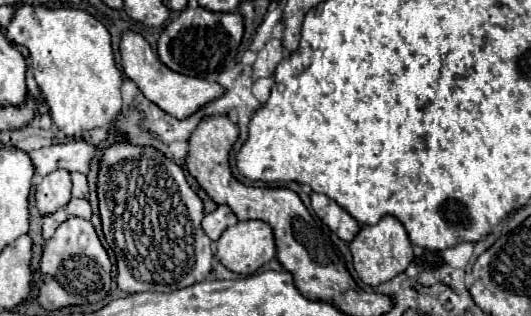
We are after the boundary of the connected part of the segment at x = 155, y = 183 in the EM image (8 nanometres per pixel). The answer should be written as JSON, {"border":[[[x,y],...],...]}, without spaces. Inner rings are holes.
{"border":[[[111,130],[107,144],[101,148],[101,162],[97,174],[97,196],[103,234],[117,258],[117,286],[127,292],[173,292],[197,282],[203,282],[211,272],[213,248],[211,240],[201,228],[203,202],[187,184],[179,164],[165,158],[151,146],[137,146],[125,134]]]}

